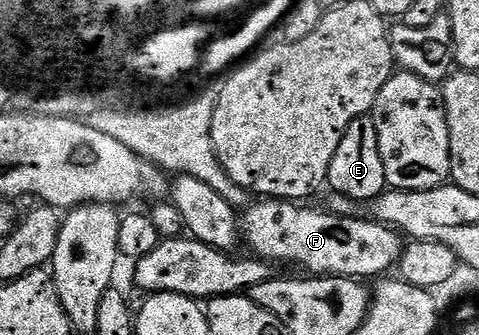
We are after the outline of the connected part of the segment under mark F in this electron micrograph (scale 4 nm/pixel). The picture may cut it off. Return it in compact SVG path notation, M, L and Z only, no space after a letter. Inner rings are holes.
M265 198L254 203L243 212L242 235L256 250L253 252L272 265L293 263L296 267L305 267L308 270L305 272L313 276L371 281L375 275L387 276L387 271L399 264L400 255L406 248L406 239L401 232L372 217L352 219L351 214L315 211L308 207L312 205L283 199Z

